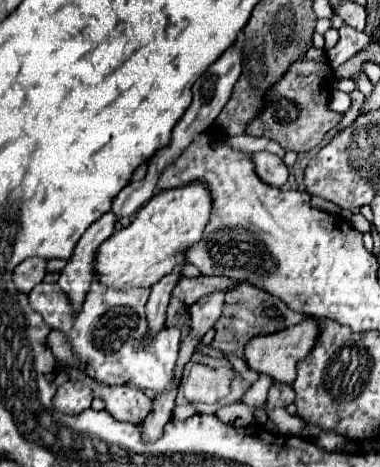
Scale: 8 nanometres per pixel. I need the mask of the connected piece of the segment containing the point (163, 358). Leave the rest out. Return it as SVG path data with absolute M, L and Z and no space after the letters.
M95 278L91 282L91 290L87 292L87 298L83 300L83 306L79 308L79 312L75 314L71 310L71 300L67 298L67 294L63 294L59 290L57 282L41 282L39 286L35 286L35 290L29 292L29 306L39 312L45 320L45 324L49 328L61 330L71 344L71 350L75 354L75 358L79 360L79 370L85 370L87 376L105 382L105 384L125 384L125 382L133 382L137 384L137 388L141 390L153 390L157 394L165 394L169 388L175 388L175 362L177 362L177 352L179 352L179 334L181 330L175 326L167 326L155 340L147 340L145 332L147 332L147 322L145 322L145 292L149 292L149 288L125 288L125 290L115 290L113 286L103 286L103 282L99 282L99 278Z

